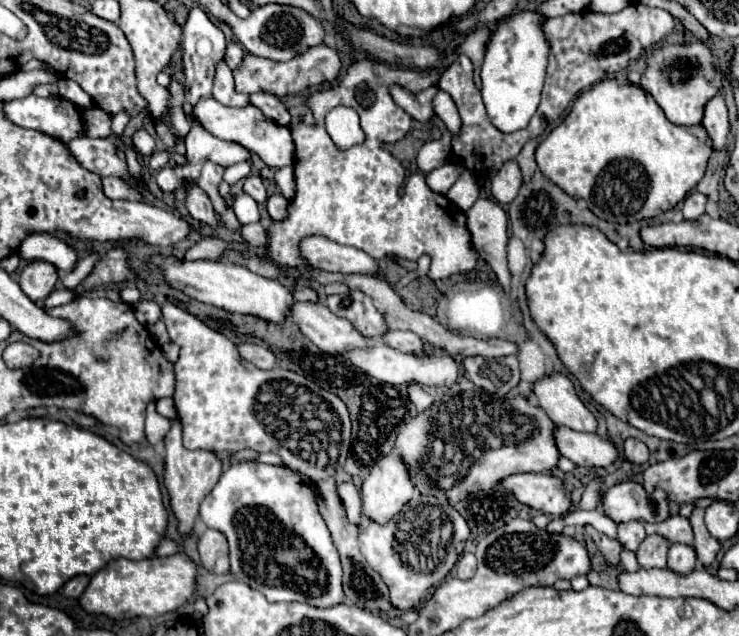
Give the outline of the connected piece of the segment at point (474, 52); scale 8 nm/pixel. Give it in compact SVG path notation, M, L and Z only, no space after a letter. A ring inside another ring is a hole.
M481 26L481 28L477 28L475 32L469 32L469 34L461 40L461 44L455 48L455 52L457 52L457 54L465 54L465 56L469 56L469 58L471 58L471 62L474 66L473 79L475 85L479 89L482 84L480 72L483 64L483 56L485 56L485 46L487 46L487 42L489 42L491 34L493 34L493 30L491 30L491 28Z

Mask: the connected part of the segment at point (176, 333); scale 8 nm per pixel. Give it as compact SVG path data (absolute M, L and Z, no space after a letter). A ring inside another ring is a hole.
M163 304L163 320L171 340L181 348L181 356L175 362L175 408L183 422L183 446L189 450L215 450L215 452L237 452L241 448L253 448L257 452L277 452L285 466L293 472L303 474L305 478L329 478L337 474L337 468L345 464L349 452L349 436L351 436L351 422L345 404L331 392L319 388L315 382L281 368L273 370L259 370L249 362L239 358L235 344L211 330L205 322L195 318L193 314L177 308L175 304ZM273 382L279 384L279 392L271 392L263 396Z

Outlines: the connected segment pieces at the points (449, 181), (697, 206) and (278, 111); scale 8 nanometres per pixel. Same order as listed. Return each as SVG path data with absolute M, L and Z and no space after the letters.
M443 164L425 174L427 186L437 194L445 194L455 184L455 178L459 178L459 166L451 166L451 164Z
M693 192L689 194L685 200L683 200L683 218L685 220L695 220L699 218L701 214L705 214L705 204L707 204L707 198L699 192Z
M253 94L251 104L255 108L259 108L269 120L273 120L281 126L287 126L291 122L291 116L289 116L285 104L279 98L275 98L273 94Z

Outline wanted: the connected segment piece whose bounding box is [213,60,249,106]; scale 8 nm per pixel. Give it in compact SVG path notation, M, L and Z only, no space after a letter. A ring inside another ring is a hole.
M221 60L215 68L215 82L213 82L213 98L223 102L225 106L247 106L249 96L247 94L237 94L235 84L233 84L233 74L231 68Z

